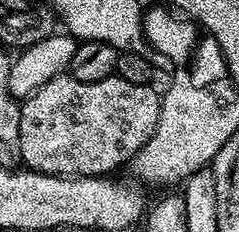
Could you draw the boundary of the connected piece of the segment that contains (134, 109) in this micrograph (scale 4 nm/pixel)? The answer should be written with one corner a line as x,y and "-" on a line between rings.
64,72
21,102
22,165
57,177
105,177
125,166
158,130
159,90
128,83
117,75
100,83
80,83

